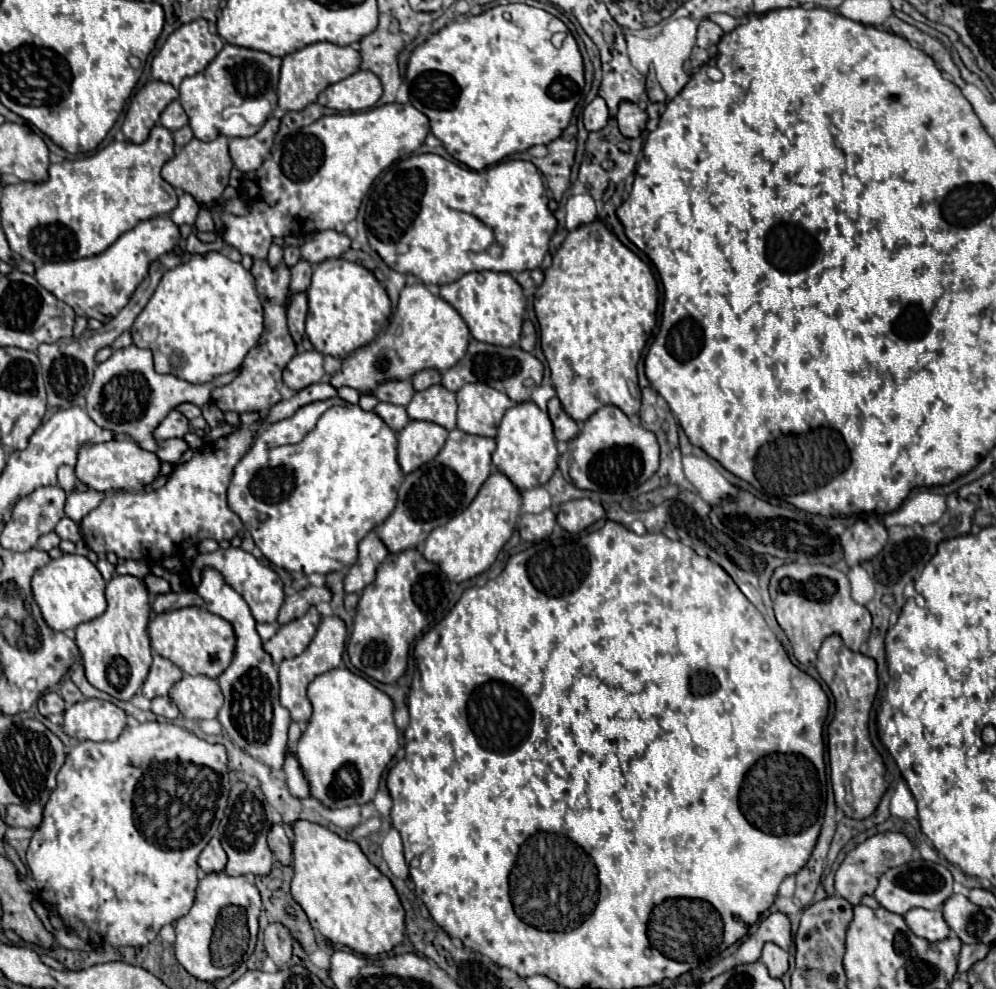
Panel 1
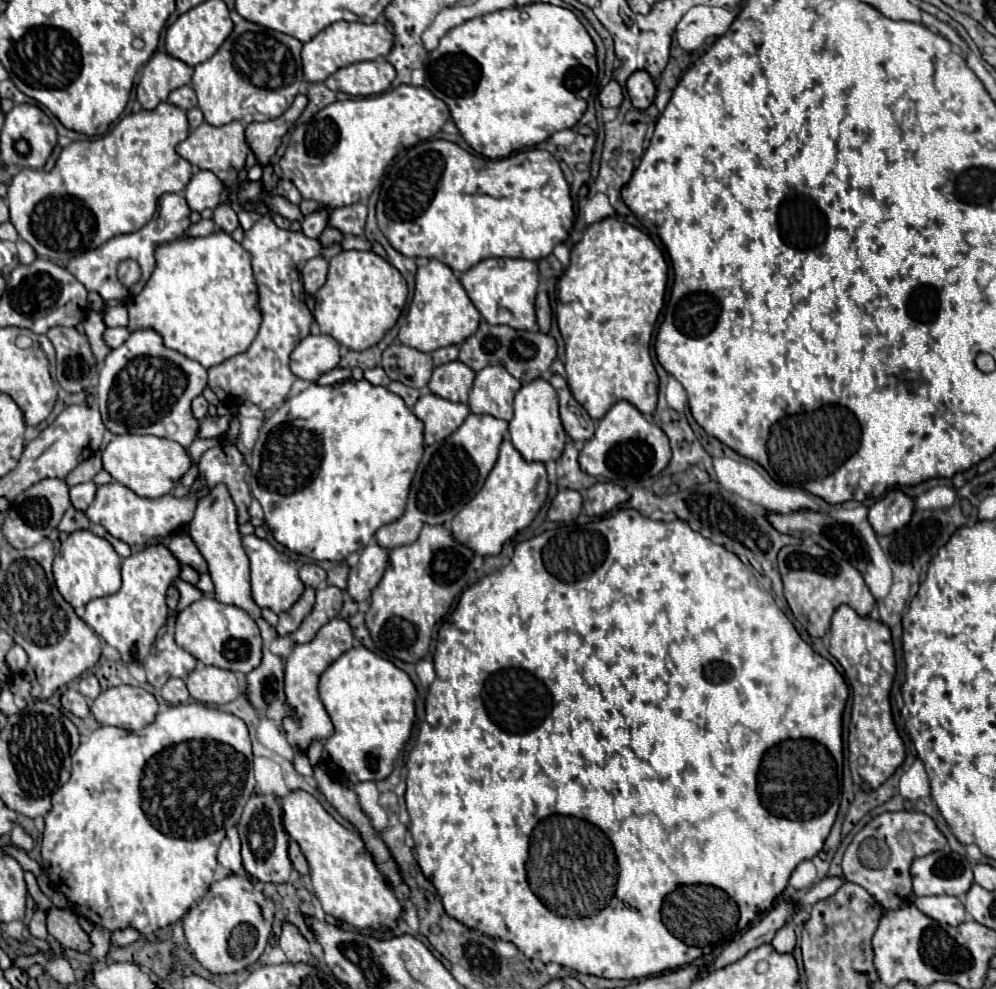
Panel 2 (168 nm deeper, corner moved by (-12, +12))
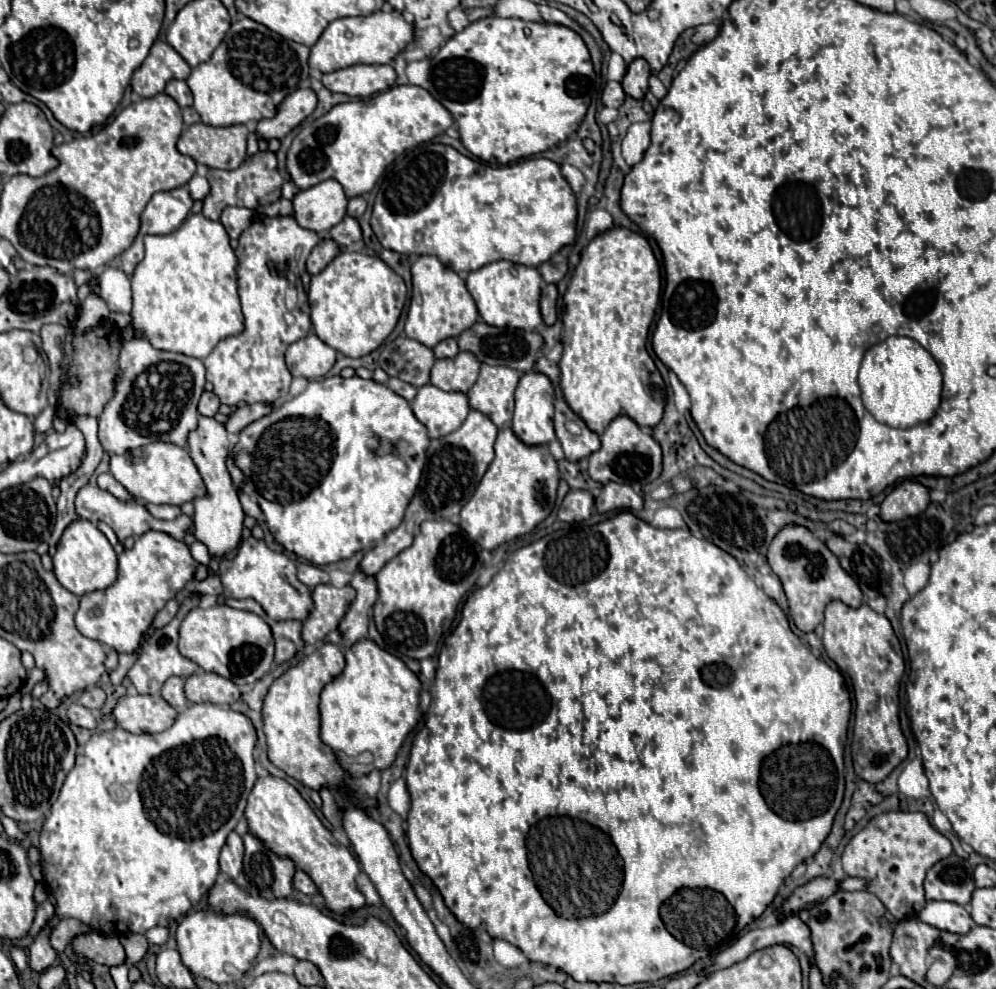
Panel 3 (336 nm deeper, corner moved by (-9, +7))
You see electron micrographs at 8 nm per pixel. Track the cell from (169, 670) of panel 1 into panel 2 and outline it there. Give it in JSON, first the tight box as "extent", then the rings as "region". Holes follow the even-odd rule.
{"extent":[146,634,196,690],"region":[[[164,634],[156,642],[156,650],[146,660],[146,676],[148,682],[160,690],[168,678],[182,678],[186,680],[188,674],[194,670],[196,658],[180,648],[174,642],[172,634]]]}

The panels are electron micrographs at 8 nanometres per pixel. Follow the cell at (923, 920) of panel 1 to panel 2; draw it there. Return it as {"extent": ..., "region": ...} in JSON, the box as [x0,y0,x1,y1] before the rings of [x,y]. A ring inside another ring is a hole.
{"extent":[914,896,966,926],"region":[[[924,896],[924,898],[916,898],[914,904],[926,916],[930,916],[936,922],[942,922],[942,924],[958,926],[966,918],[964,904],[956,896]]]}

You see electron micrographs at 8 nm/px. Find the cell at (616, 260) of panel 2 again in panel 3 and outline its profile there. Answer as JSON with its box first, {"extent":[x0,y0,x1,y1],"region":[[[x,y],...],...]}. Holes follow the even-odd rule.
{"extent":[559,227,667,435],"region":[[[613,227],[589,243],[573,273],[571,285],[563,295],[563,357],[559,361],[561,391],[567,405],[597,435],[601,435],[617,415],[631,417],[639,427],[655,427],[661,421],[667,403],[667,387],[645,349],[649,325],[659,303],[659,291],[661,273],[649,241],[631,229]]]}

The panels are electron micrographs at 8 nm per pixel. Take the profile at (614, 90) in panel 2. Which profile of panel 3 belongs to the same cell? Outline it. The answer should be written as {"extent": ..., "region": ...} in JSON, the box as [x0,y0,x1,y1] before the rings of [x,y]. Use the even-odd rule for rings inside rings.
{"extent":[603,81,625,107],"region":[[[609,81],[603,89],[603,103],[605,107],[619,107],[625,101],[625,91],[619,81]]]}

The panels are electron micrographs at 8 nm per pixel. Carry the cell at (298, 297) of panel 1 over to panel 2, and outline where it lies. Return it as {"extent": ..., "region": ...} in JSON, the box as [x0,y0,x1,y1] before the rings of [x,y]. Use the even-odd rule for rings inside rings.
{"extent":[302,256,328,298],"region":[[[316,256],[306,262],[306,266],[302,270],[302,282],[304,282],[306,296],[310,296],[310,298],[316,296],[316,292],[326,282],[326,272],[328,272],[328,262],[322,256]]]}

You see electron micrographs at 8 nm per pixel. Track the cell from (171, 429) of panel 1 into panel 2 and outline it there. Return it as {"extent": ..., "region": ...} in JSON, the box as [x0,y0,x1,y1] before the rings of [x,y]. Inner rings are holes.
{"extent":[192,396,208,420],"region":[[[198,396],[192,400],[192,414],[196,420],[202,420],[206,416],[206,410],[208,410],[208,402],[204,400],[204,396]]]}

